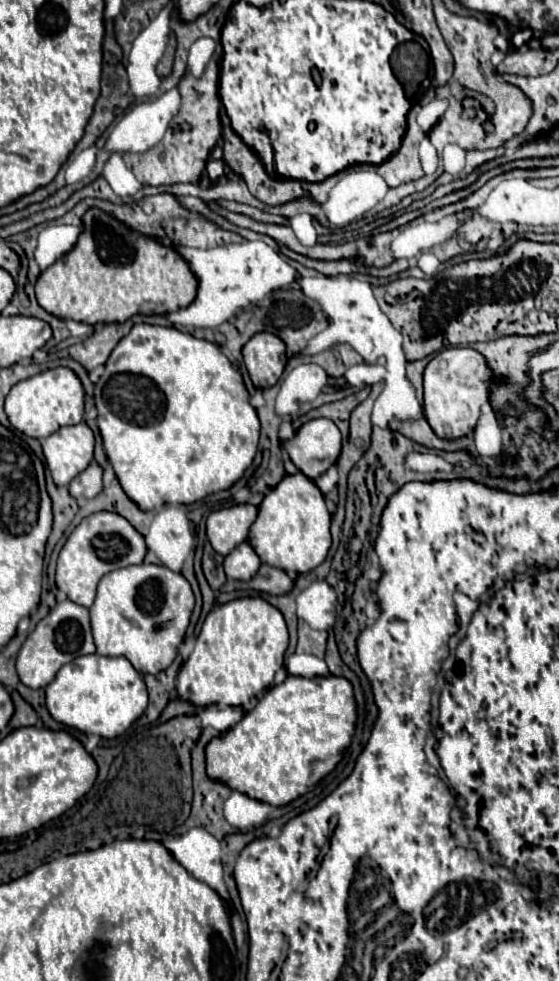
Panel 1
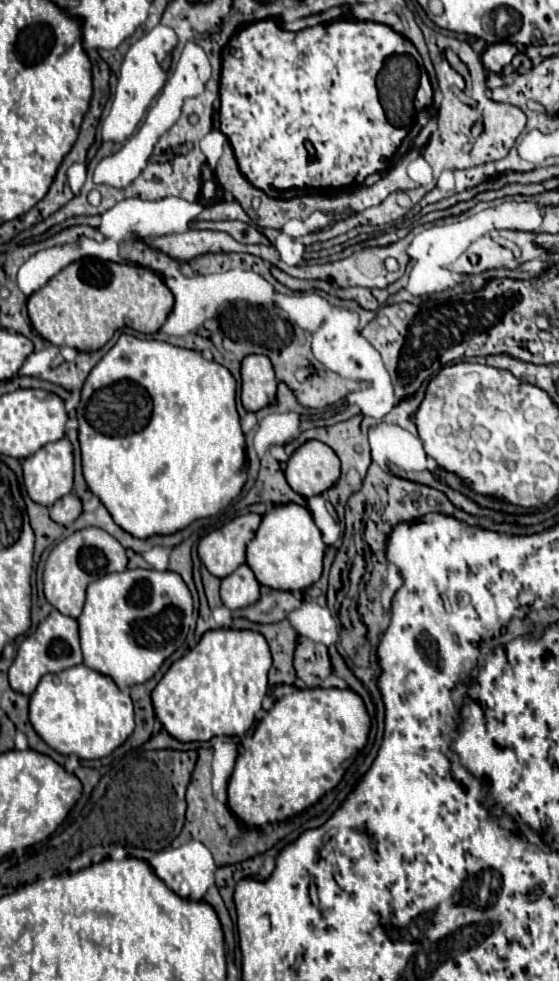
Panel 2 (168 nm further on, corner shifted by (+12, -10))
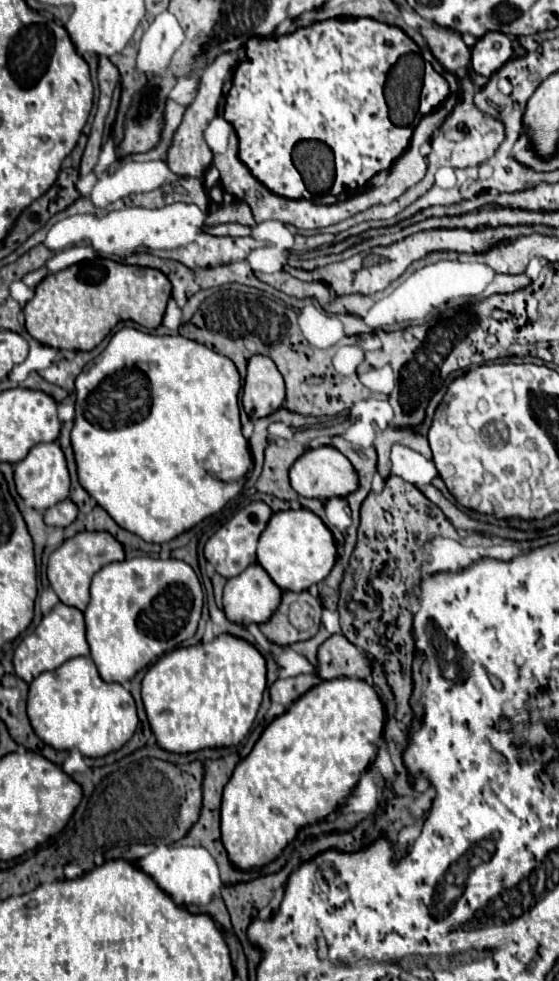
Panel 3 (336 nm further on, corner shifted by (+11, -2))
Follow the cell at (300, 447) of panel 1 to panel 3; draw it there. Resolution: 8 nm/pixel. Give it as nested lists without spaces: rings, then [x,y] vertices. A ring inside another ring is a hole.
[[[323,445],[323,447],[317,447],[317,449],[305,451],[291,465],[289,477],[291,477],[291,487],[299,495],[313,497],[313,499],[319,499],[319,501],[325,501],[327,497],[345,497],[351,491],[355,491],[355,487],[357,487],[357,475],[355,475],[355,469],[351,467],[349,459],[331,445]]]

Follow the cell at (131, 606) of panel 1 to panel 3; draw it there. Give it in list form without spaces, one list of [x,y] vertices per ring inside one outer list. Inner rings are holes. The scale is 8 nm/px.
[[[133,557],[119,563],[105,565],[95,573],[91,581],[91,601],[85,609],[87,643],[91,647],[91,659],[103,681],[125,683],[137,675],[143,667],[155,663],[163,653],[173,651],[189,639],[199,623],[203,609],[203,589],[195,571],[179,559],[153,559],[153,557]]]

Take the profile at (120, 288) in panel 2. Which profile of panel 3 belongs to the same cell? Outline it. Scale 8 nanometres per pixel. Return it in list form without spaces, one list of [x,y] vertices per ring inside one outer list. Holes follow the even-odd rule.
[[[91,259],[81,261],[77,265],[71,265],[59,273],[53,273],[45,277],[37,289],[35,297],[23,307],[25,315],[25,329],[31,337],[35,337],[39,343],[55,347],[55,349],[73,349],[73,351],[91,351],[97,347],[103,337],[119,323],[119,321],[135,321],[147,329],[155,329],[161,325],[165,305],[171,297],[171,283],[169,279],[159,271],[151,267],[139,267],[139,265],[123,265],[111,259]]]

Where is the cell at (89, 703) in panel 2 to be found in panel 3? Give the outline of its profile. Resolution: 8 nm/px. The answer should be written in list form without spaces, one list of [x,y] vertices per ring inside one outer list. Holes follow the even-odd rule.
[[[73,657],[65,661],[61,667],[35,677],[29,685],[27,715],[35,733],[47,745],[55,749],[79,749],[85,757],[103,757],[111,751],[121,749],[131,739],[137,727],[137,711],[131,693],[123,689],[119,683],[105,683],[89,657]]]

